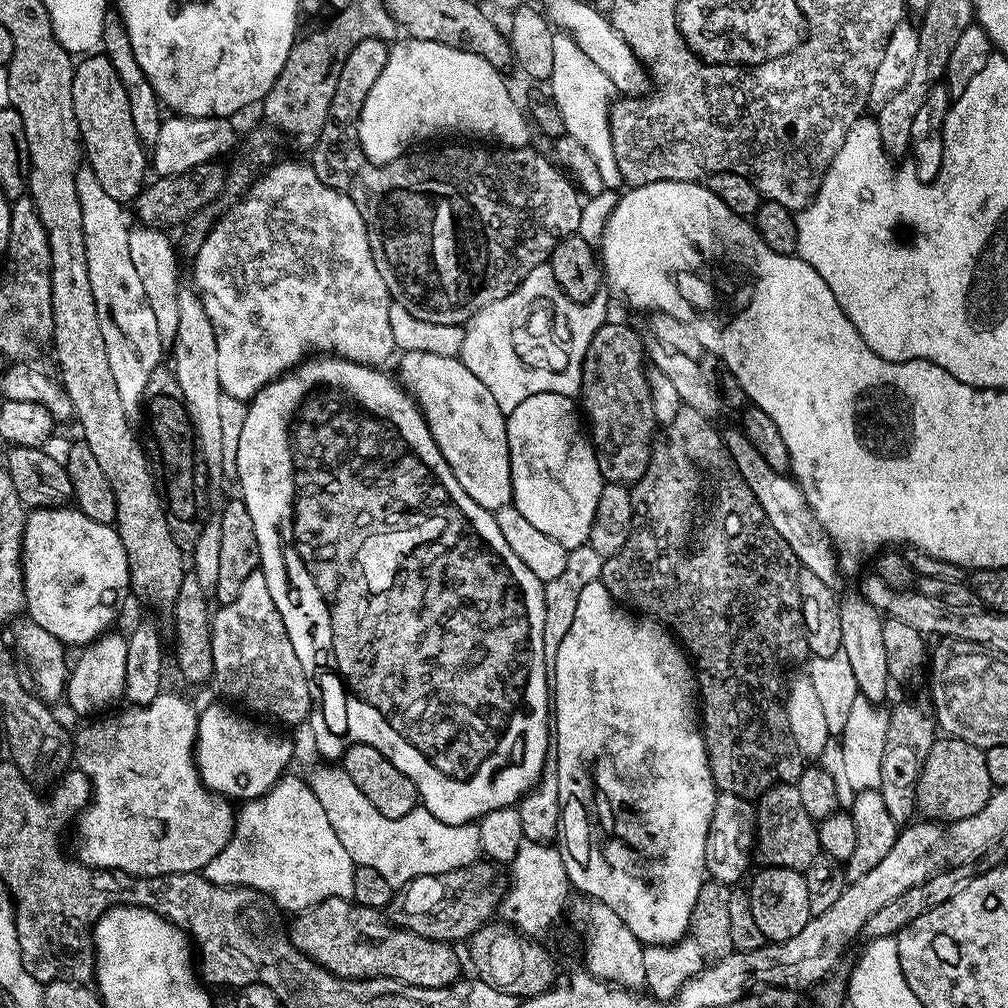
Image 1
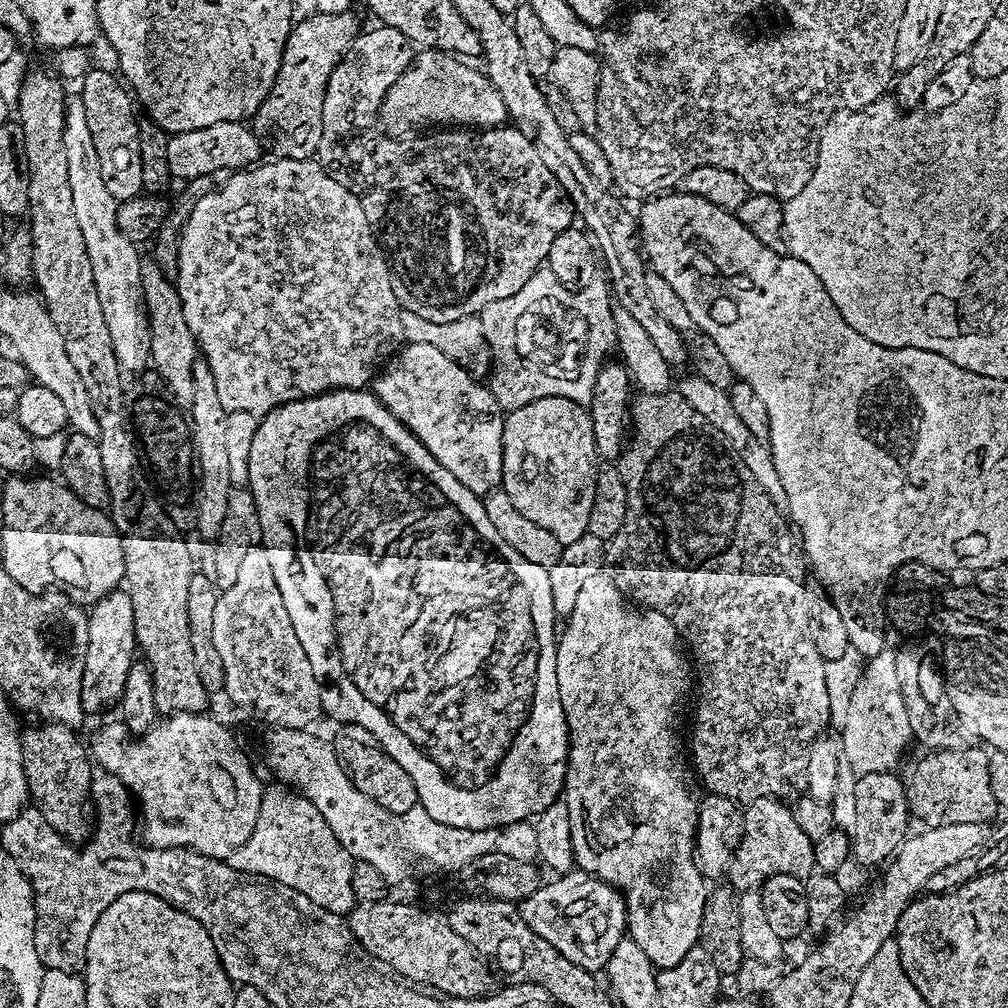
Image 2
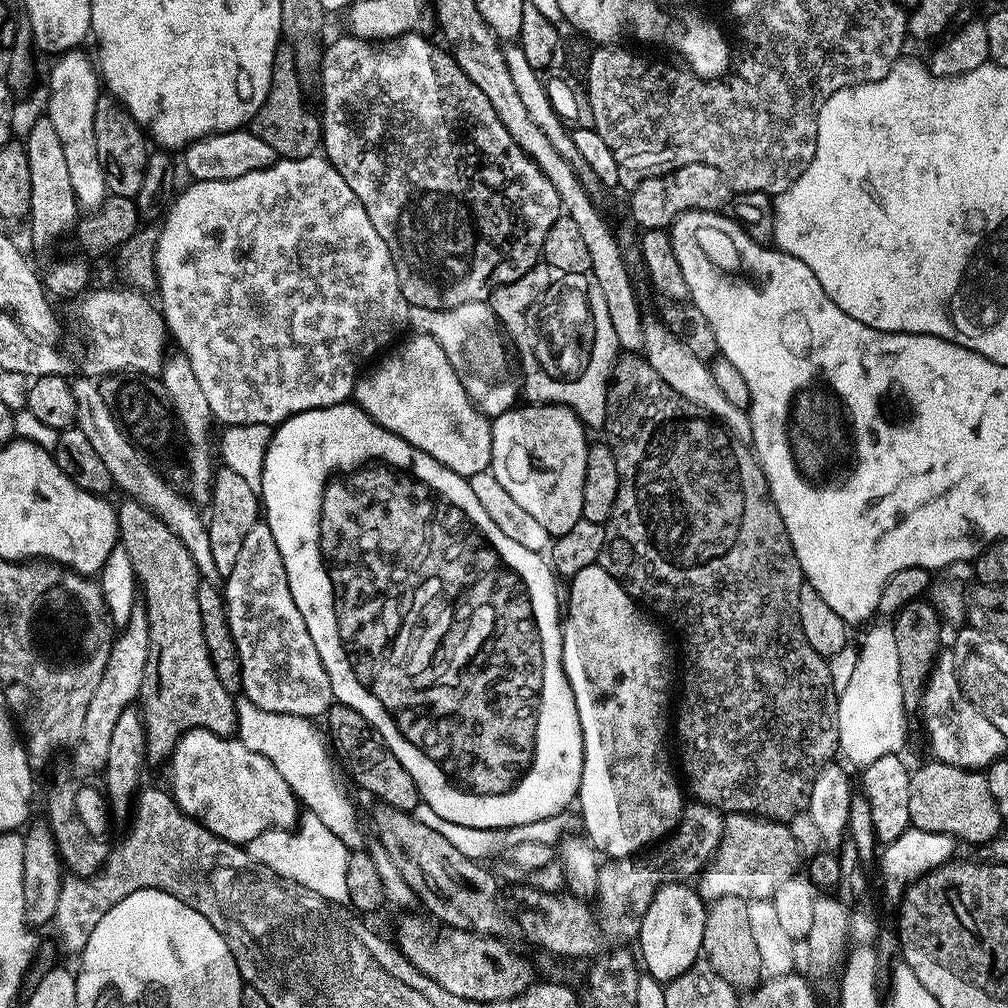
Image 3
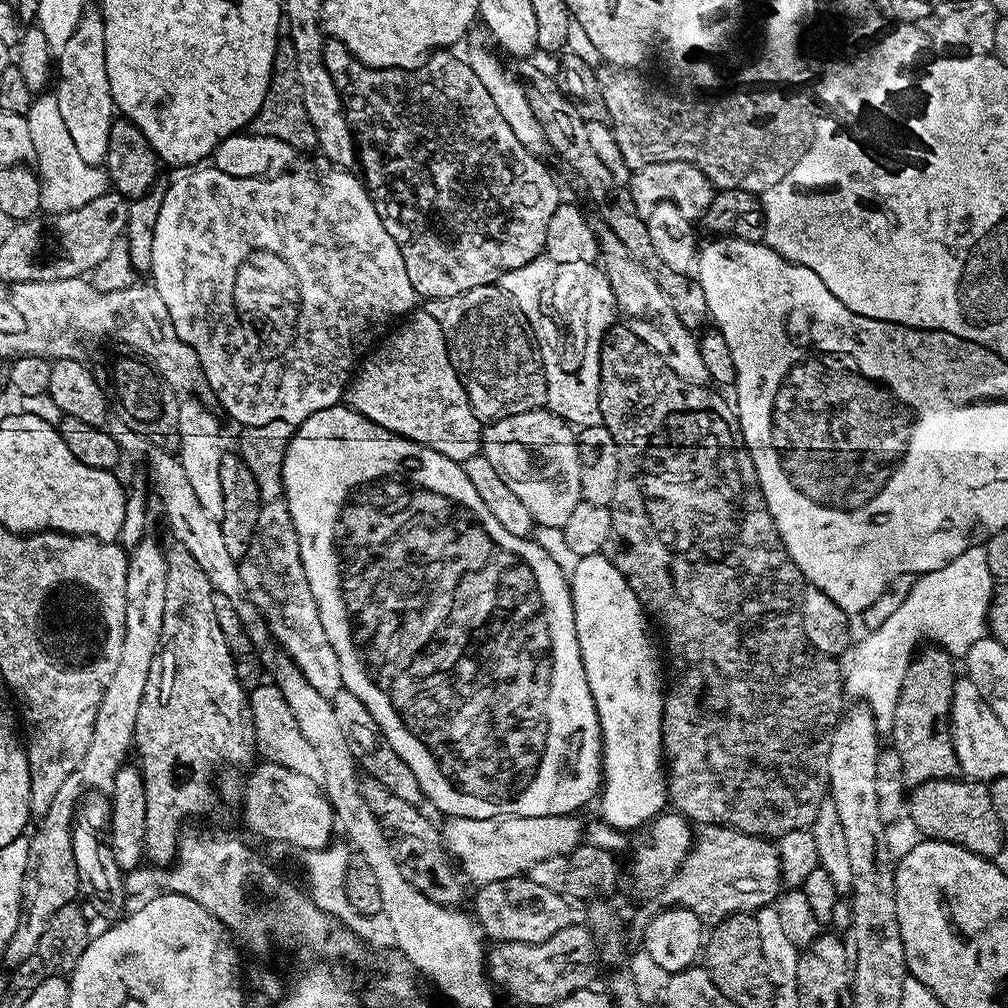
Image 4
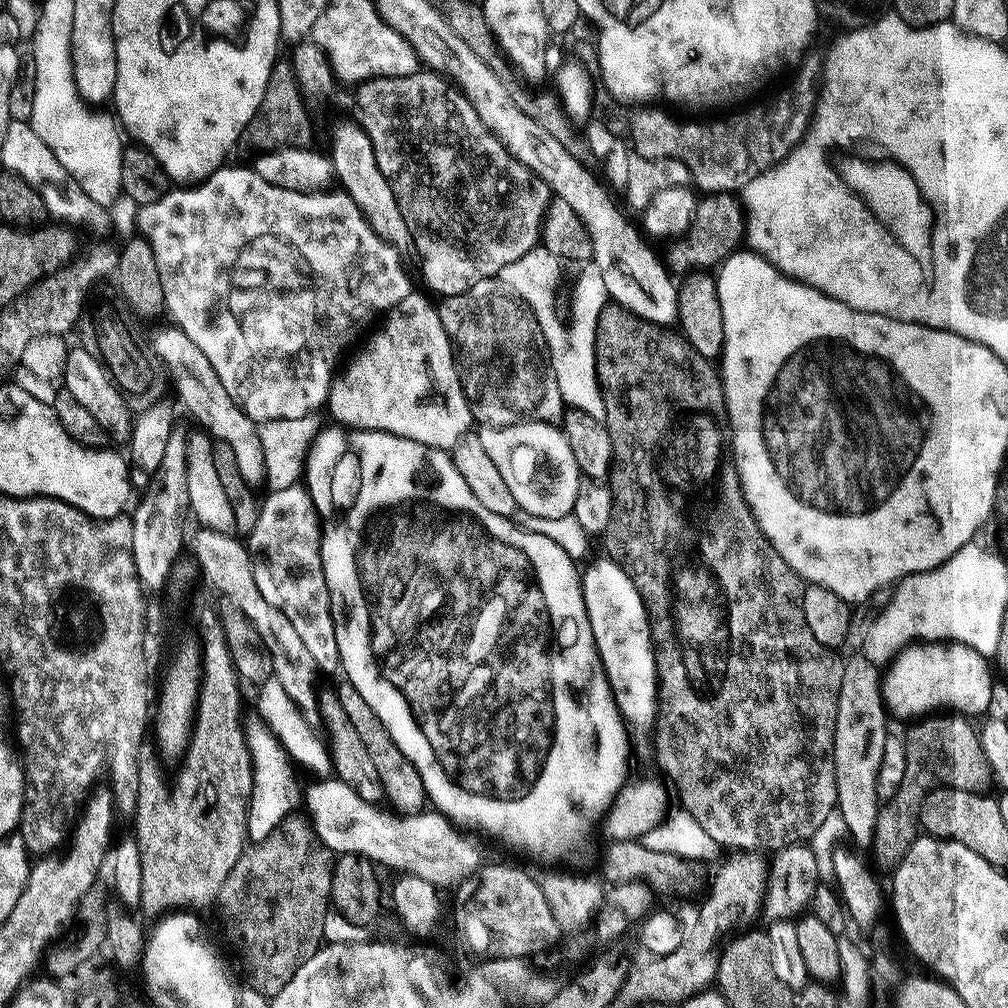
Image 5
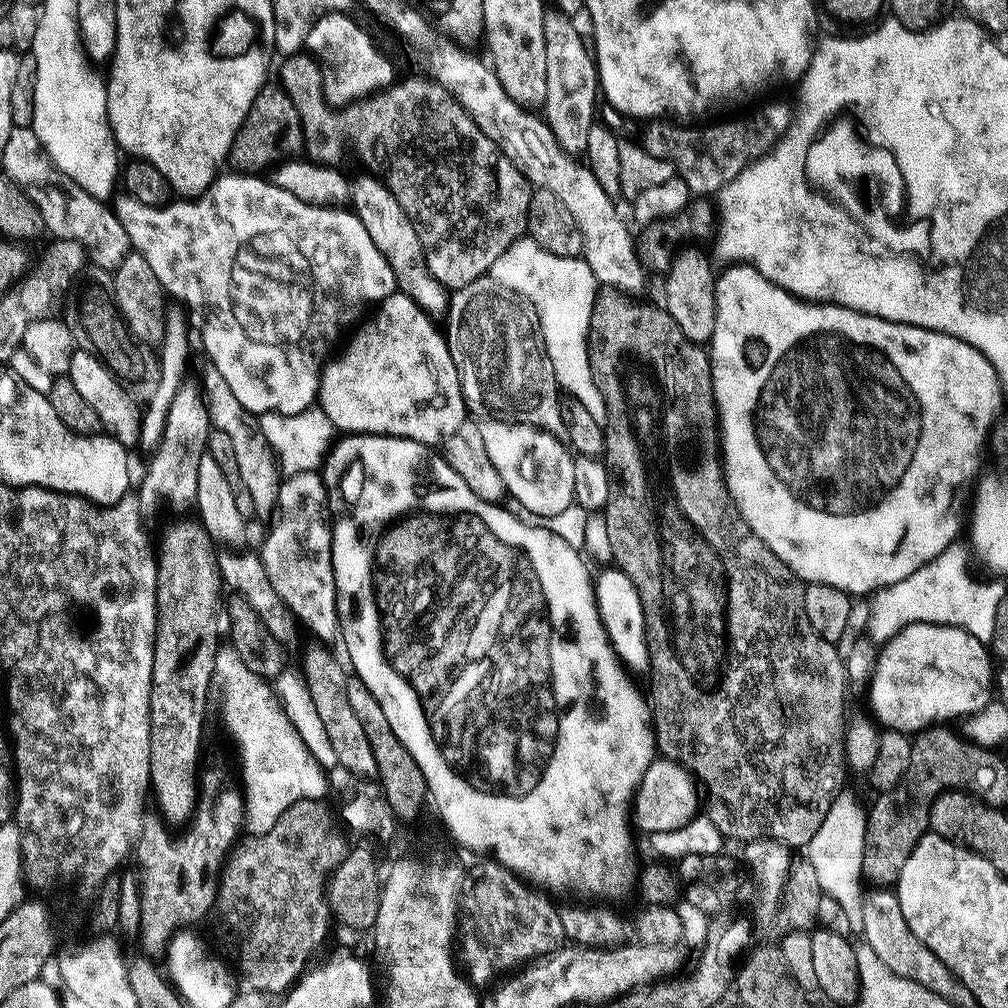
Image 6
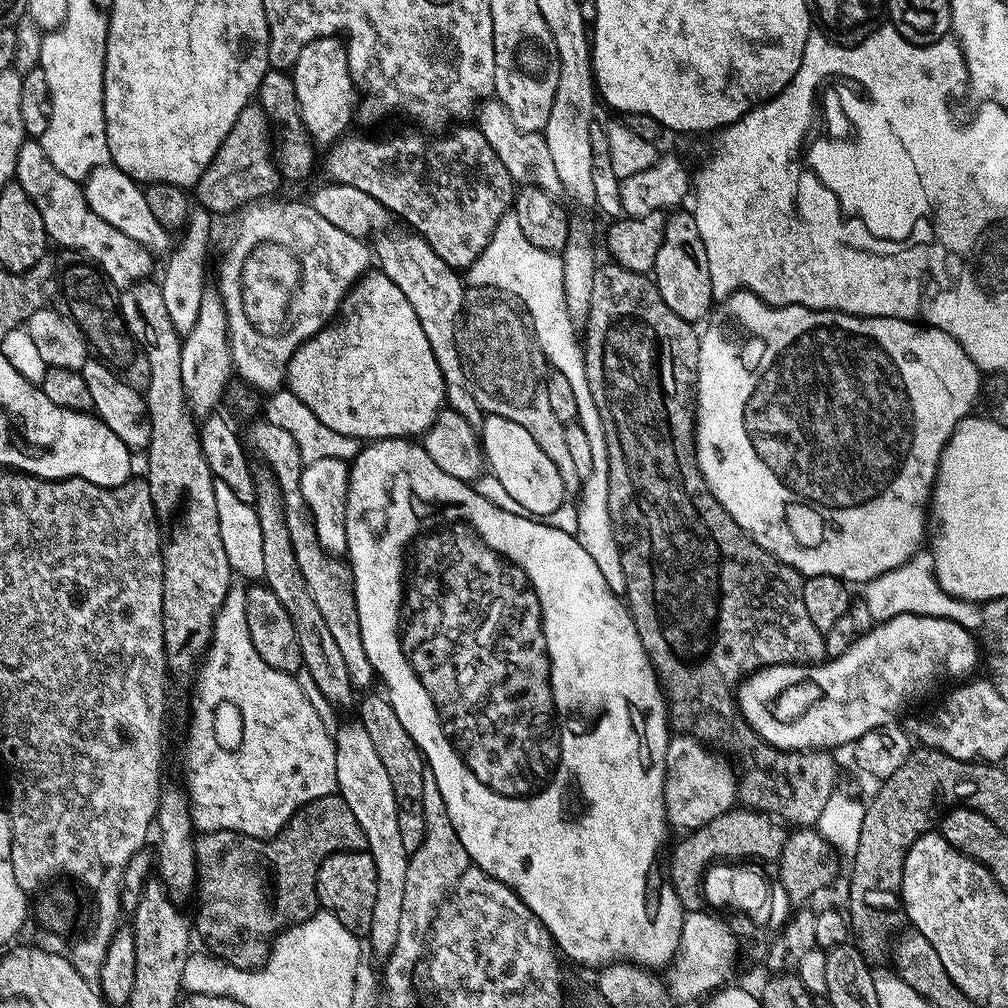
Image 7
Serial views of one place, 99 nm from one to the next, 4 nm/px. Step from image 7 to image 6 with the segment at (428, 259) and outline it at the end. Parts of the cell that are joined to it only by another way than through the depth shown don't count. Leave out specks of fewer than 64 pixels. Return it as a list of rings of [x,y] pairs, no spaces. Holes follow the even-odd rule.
[[[363,174],[350,184],[350,200],[354,212],[359,216],[362,226],[366,226],[366,234],[374,241],[374,246],[382,250],[386,262],[390,262],[390,270],[394,270],[396,287],[404,295],[414,301],[419,308],[433,318],[443,317],[449,310],[449,289],[437,276],[430,272],[430,266],[424,257],[422,242],[410,222],[406,218],[406,210],[398,206],[394,194],[384,184],[383,180],[371,175]]]

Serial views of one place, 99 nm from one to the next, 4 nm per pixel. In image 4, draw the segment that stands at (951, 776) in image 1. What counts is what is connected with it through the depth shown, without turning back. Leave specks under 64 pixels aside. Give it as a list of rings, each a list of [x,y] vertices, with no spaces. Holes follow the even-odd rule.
[[[967,778],[927,780],[915,785],[906,796],[906,816],[930,840],[945,840],[962,846],[985,858],[996,858],[1004,848],[1006,829],[1000,825],[994,802],[988,793],[988,784]]]

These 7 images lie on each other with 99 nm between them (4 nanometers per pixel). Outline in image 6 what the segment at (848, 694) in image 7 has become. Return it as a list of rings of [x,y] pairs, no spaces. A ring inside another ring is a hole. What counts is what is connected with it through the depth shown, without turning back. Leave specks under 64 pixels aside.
[[[907,624],[900,632],[893,633],[889,640],[883,641],[881,648],[884,649],[876,656],[876,665],[872,668],[872,681],[868,684],[868,704],[872,707],[873,714],[884,723],[885,729],[905,734],[919,734],[937,722],[944,722],[940,720],[948,720],[956,714],[964,716],[979,711],[989,701],[988,687],[993,687],[994,684],[994,660],[985,643],[974,638],[974,634],[966,630],[949,624]]]

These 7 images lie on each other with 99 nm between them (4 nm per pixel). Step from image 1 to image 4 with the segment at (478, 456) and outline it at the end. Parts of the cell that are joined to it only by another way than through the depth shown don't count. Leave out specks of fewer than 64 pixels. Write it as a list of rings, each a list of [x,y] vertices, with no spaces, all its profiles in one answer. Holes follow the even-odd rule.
[[[422,310],[413,311],[399,327],[389,331],[379,341],[375,351],[359,365],[354,379],[346,389],[346,400],[353,410],[365,416],[370,422],[394,434],[405,436],[407,440],[412,440],[416,444],[433,448],[438,454],[451,460],[463,462],[481,451],[482,423],[471,409],[467,392],[451,365],[443,328]]]

